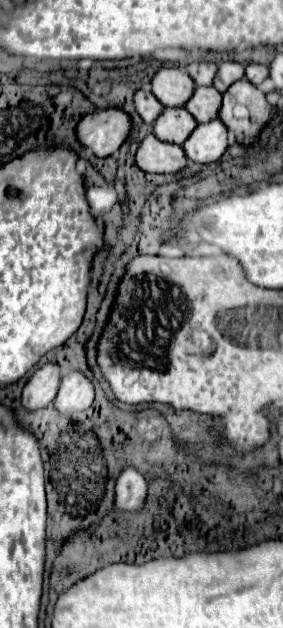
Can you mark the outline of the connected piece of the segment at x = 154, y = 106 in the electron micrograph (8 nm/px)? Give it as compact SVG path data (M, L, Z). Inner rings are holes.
M150 88L138 90L134 96L134 104L136 104L136 110L146 124L154 124L156 116L164 110L164 106L156 100L156 96L150 92Z

